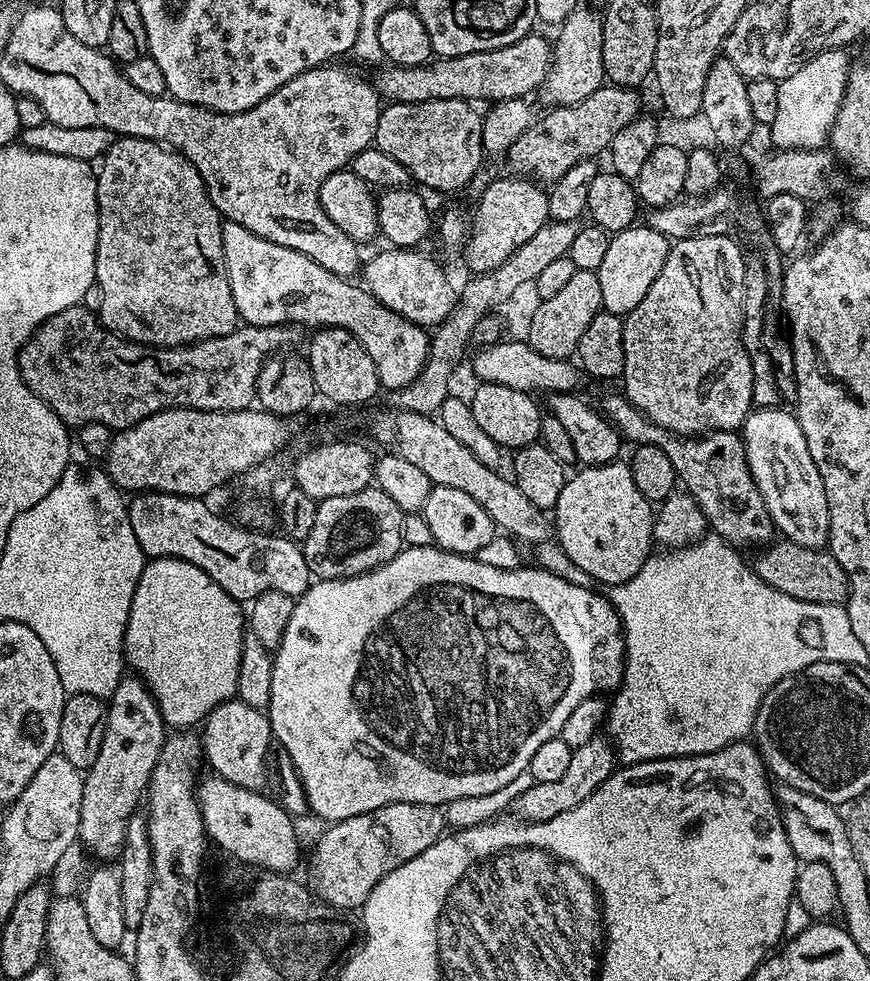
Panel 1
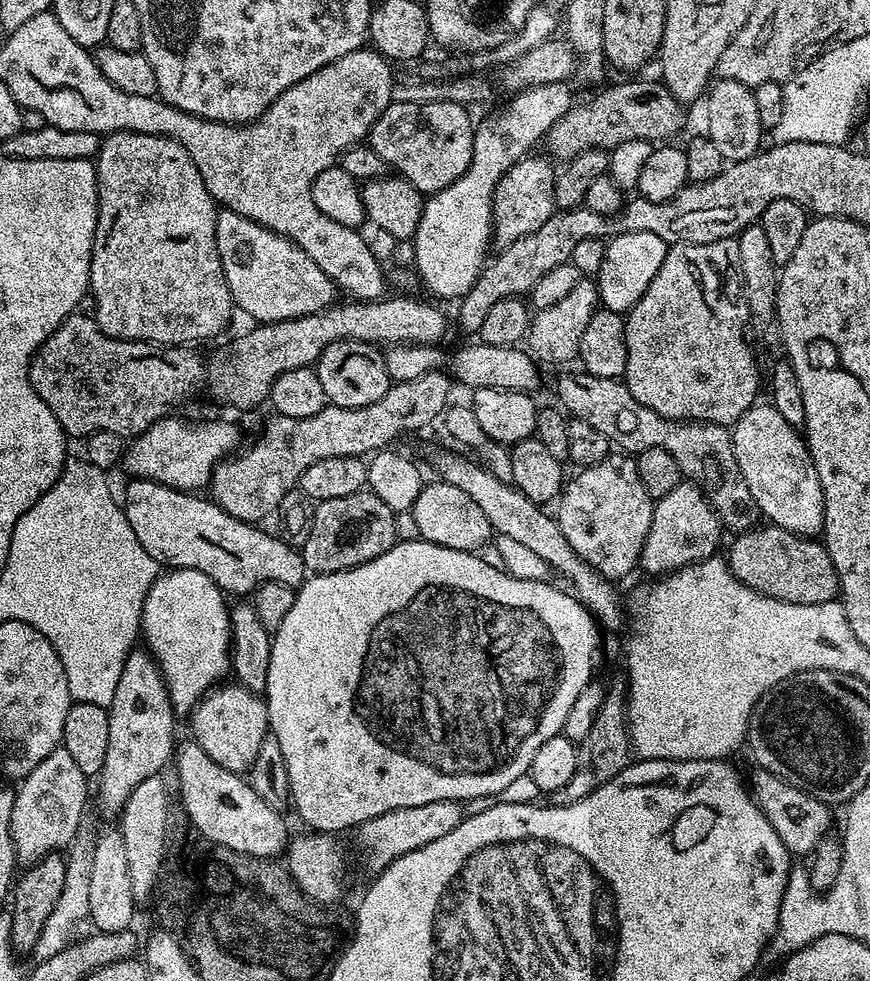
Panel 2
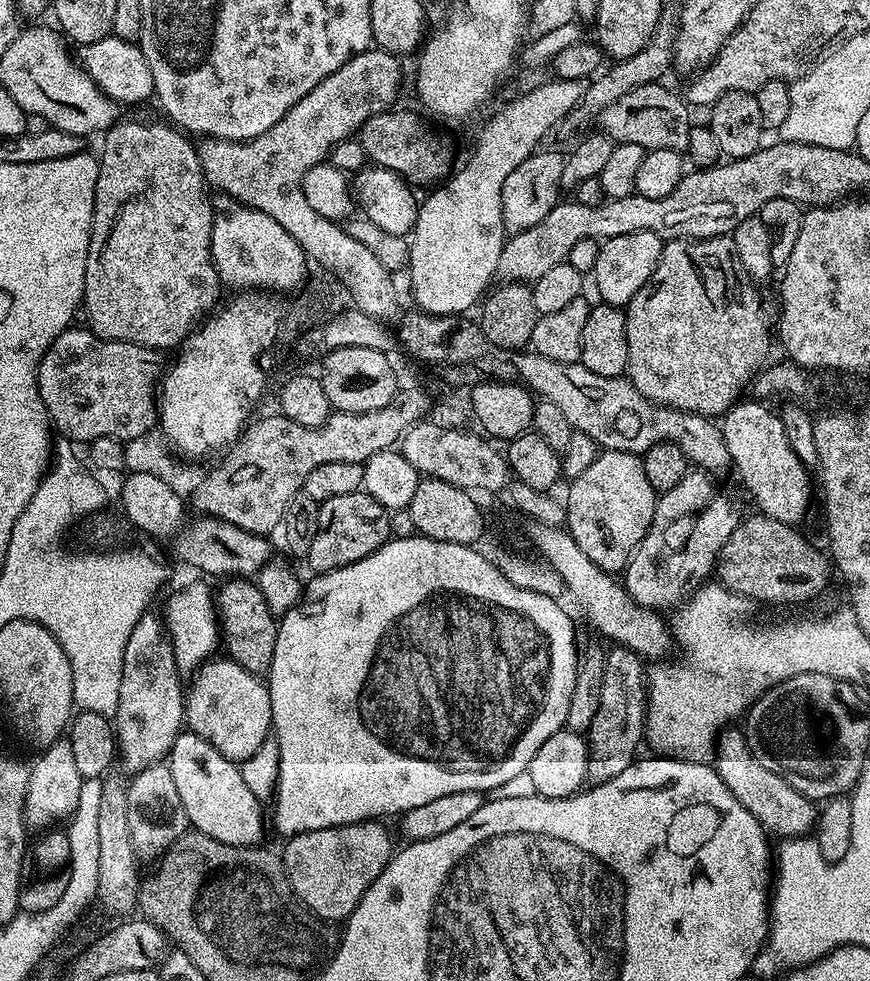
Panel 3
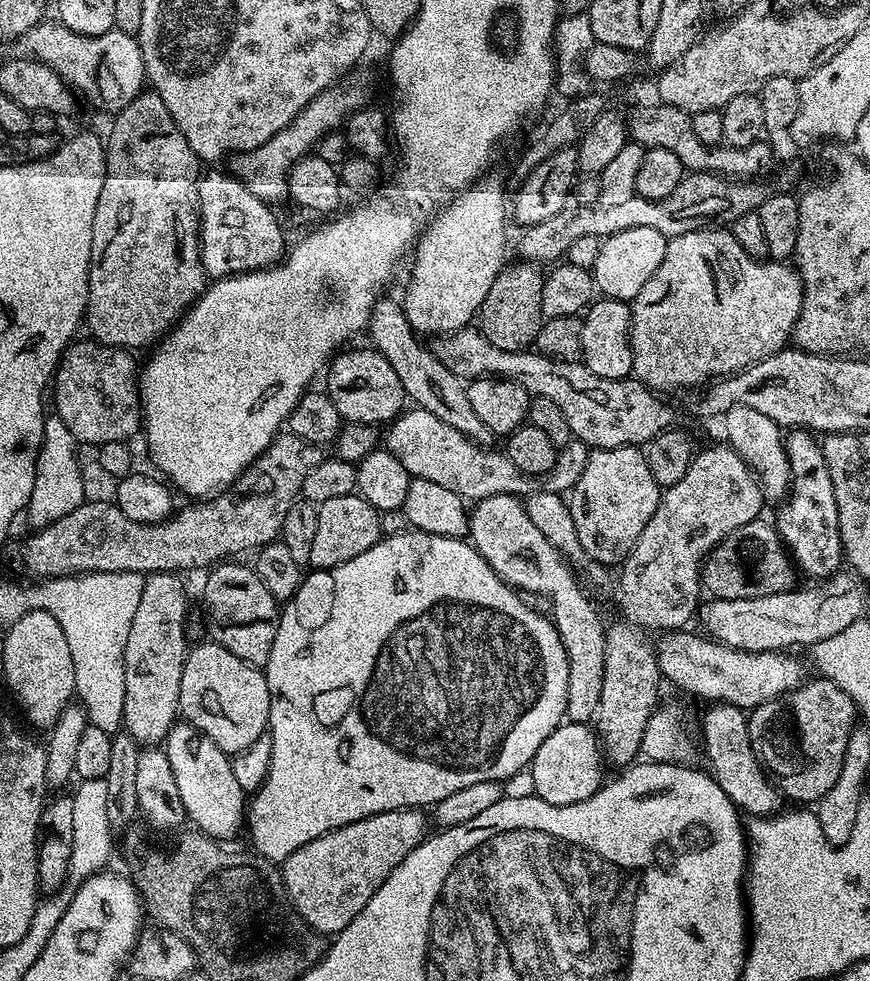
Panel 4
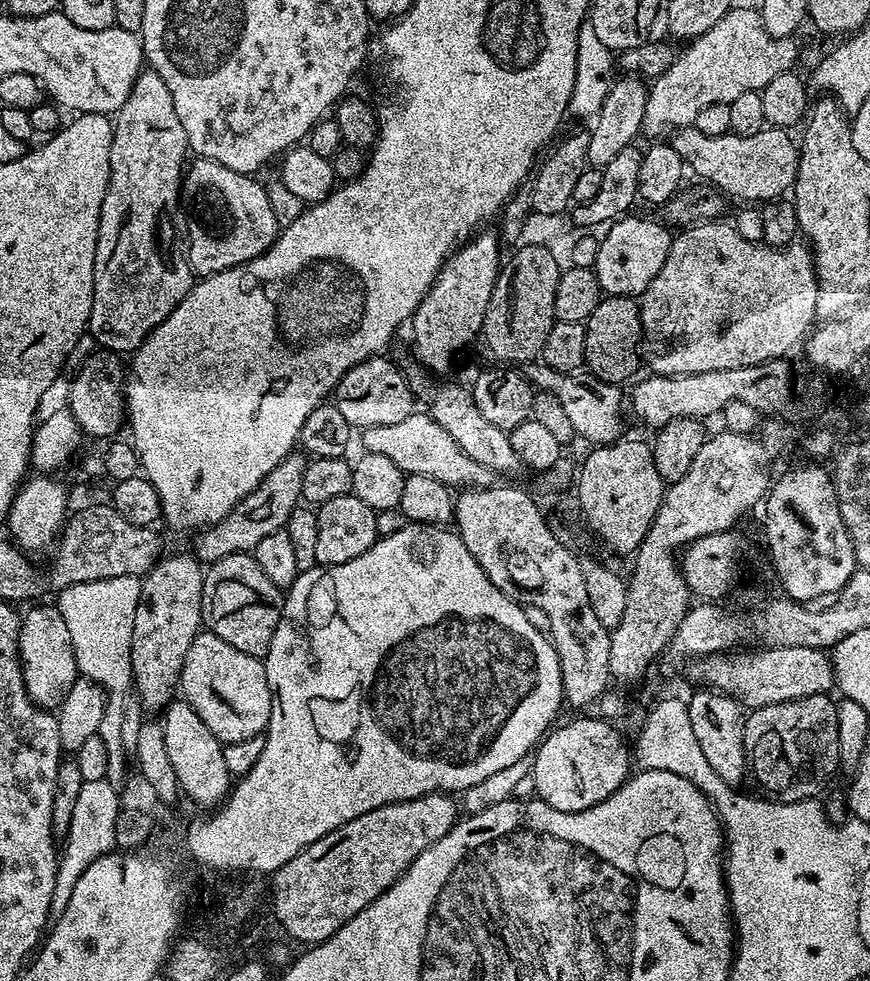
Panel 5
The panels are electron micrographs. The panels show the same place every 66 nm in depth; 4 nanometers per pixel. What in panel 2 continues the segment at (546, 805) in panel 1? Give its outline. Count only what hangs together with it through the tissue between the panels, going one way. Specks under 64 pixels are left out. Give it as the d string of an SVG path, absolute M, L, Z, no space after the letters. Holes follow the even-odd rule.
M623 679L616 680L606 688L604 705L602 710L598 710L598 718L594 721L594 726L586 738L578 742L576 750L576 765L574 766L574 778L566 782L558 791L551 793L552 804L573 804L586 794L598 790L606 782L610 782L630 763L630 743L627 714L625 712L626 684Z

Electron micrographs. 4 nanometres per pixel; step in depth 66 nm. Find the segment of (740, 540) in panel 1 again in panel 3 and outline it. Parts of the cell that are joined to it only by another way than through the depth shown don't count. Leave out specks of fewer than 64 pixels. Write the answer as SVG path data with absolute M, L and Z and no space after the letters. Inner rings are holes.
M520 350L515 353L512 368L516 371L515 379L531 390L537 397L555 402L570 426L577 432L594 438L594 442L601 448L610 452L634 452L642 454L650 450L655 444L673 444L686 454L689 465L700 470L713 470L724 468L732 464L731 456L726 450L724 429L711 416L699 416L693 412L683 412L677 408L668 408L665 404L656 404L647 400L634 385L624 376L603 376L594 374L585 364L559 364L550 358L542 358L537 352Z

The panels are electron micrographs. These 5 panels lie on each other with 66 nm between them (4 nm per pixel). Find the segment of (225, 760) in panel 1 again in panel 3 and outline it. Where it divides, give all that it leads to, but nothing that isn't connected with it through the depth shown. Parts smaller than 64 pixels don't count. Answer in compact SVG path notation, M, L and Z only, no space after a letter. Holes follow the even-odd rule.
M227 658L207 660L194 674L196 680L186 692L184 718L194 734L206 738L218 754L228 760L250 758L272 732L272 707L268 685L261 677L242 670L238 662Z

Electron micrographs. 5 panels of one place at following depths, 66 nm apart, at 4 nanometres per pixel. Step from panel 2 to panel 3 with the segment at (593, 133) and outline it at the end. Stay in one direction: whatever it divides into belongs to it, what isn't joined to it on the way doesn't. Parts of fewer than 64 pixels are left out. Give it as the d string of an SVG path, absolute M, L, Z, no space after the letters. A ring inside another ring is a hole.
M650 83L640 85L628 94L623 94L622 98L612 102L602 110L598 124L604 135L609 136L616 144L633 144L642 146L644 149L657 148L658 150L674 150L675 152L687 153L690 142L690 130L694 126L694 120L688 111L689 105L685 97L676 92L671 92L668 88L663 88L663 83Z

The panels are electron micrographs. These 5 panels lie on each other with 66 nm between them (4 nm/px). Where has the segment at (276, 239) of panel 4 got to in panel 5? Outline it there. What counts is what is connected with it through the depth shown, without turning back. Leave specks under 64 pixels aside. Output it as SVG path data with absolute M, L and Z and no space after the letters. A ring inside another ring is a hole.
M196 158L187 165L186 171L182 177L182 204L186 209L186 216L188 212L188 232L186 228L186 251L188 254L188 265L192 267L193 273L195 273L197 277L203 278L206 276L213 276L216 272L221 272L227 268L233 268L239 264L250 262L254 258L261 256L277 238L278 224L276 228L276 212L272 209L272 200L268 197L267 190L264 189L258 181L256 181L256 178L249 175L249 173L235 172L234 170L230 170L226 166L222 166L213 160L202 160Z

